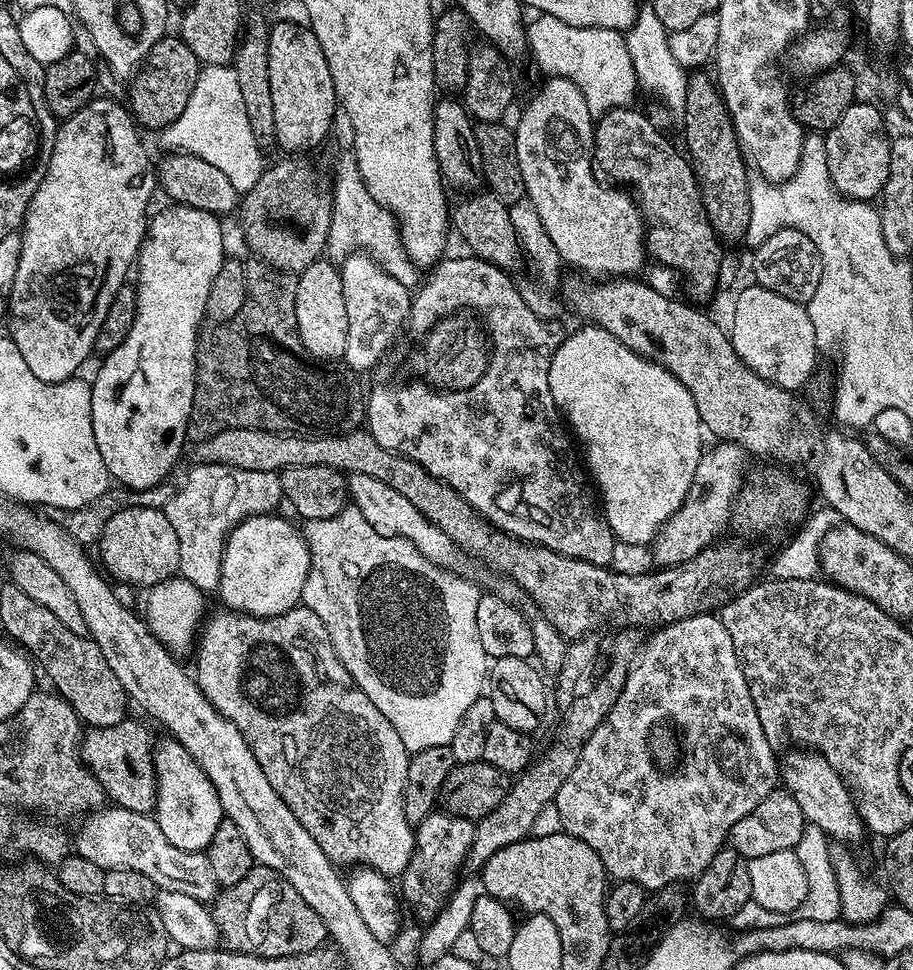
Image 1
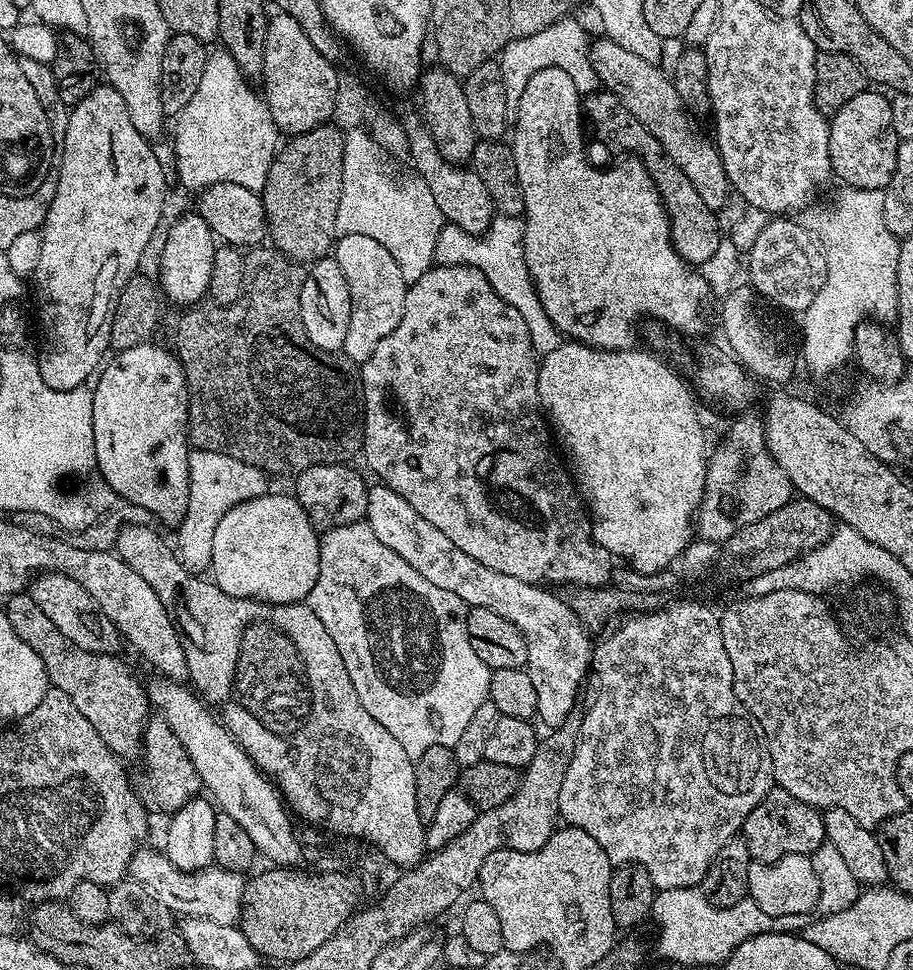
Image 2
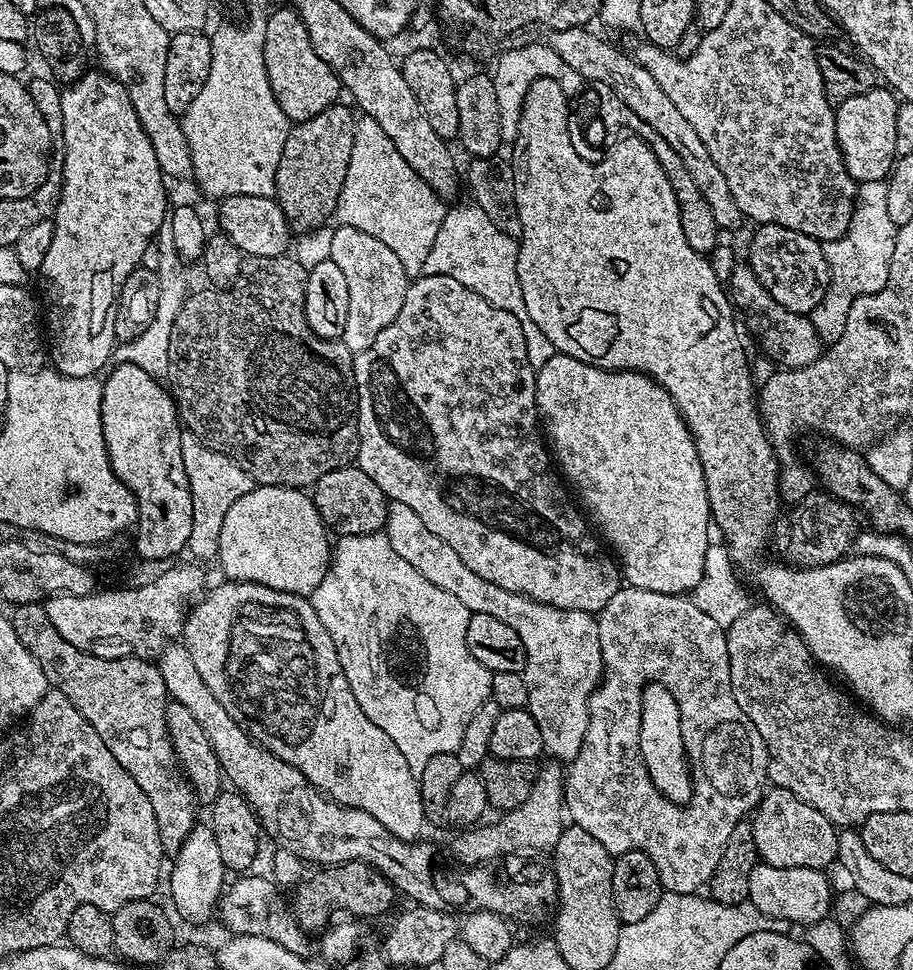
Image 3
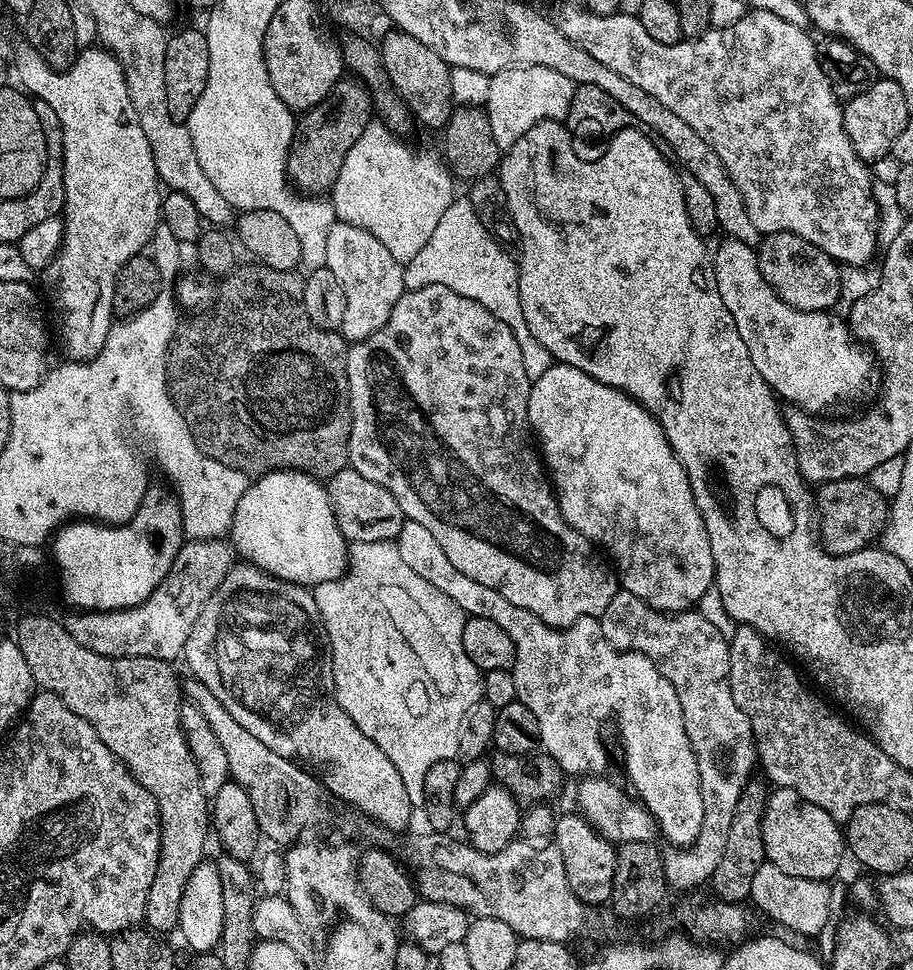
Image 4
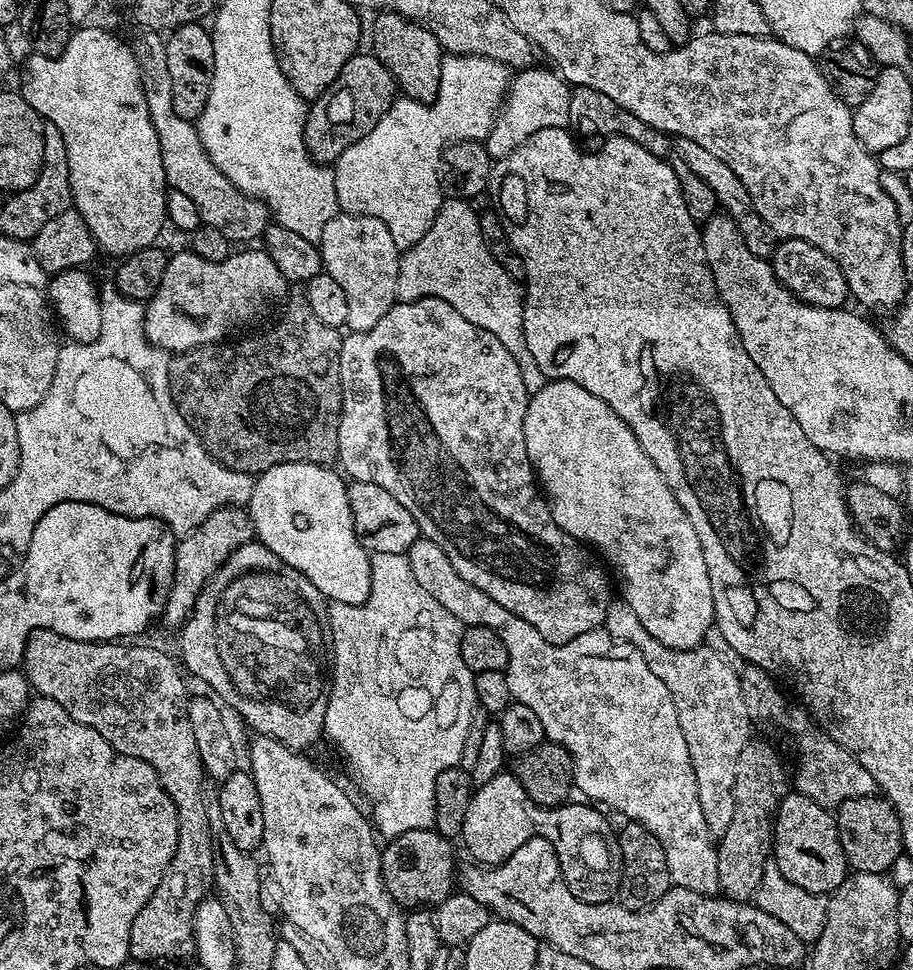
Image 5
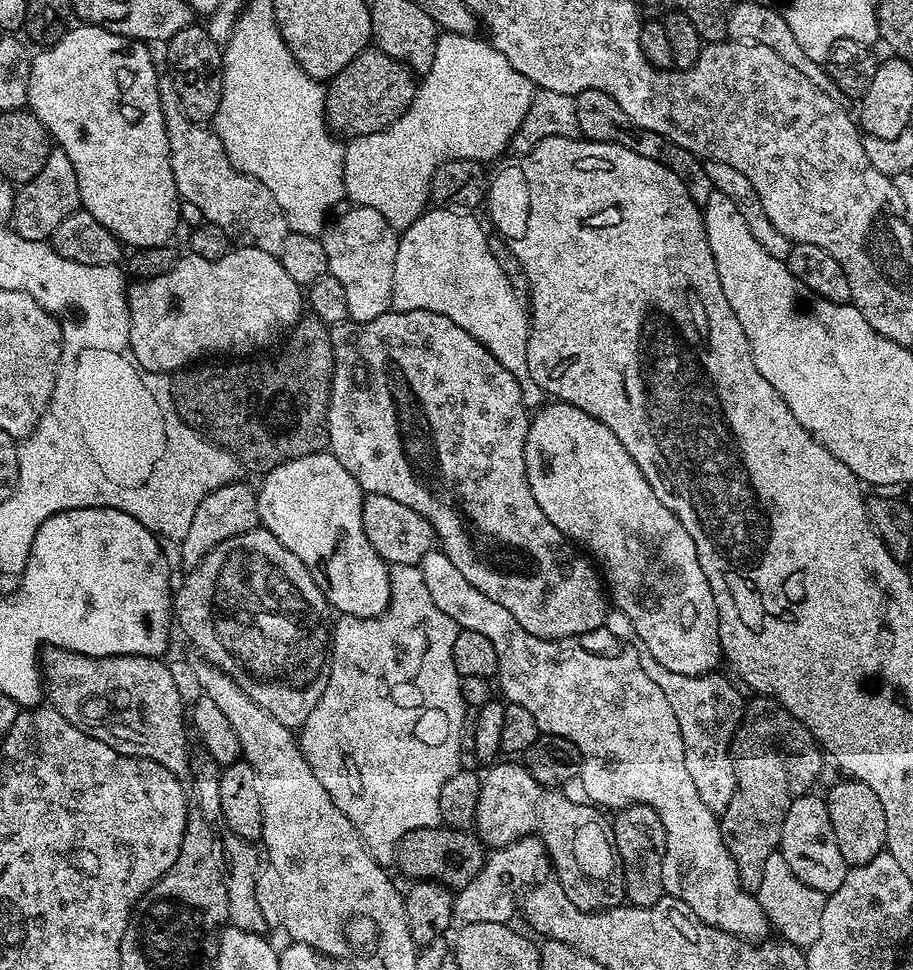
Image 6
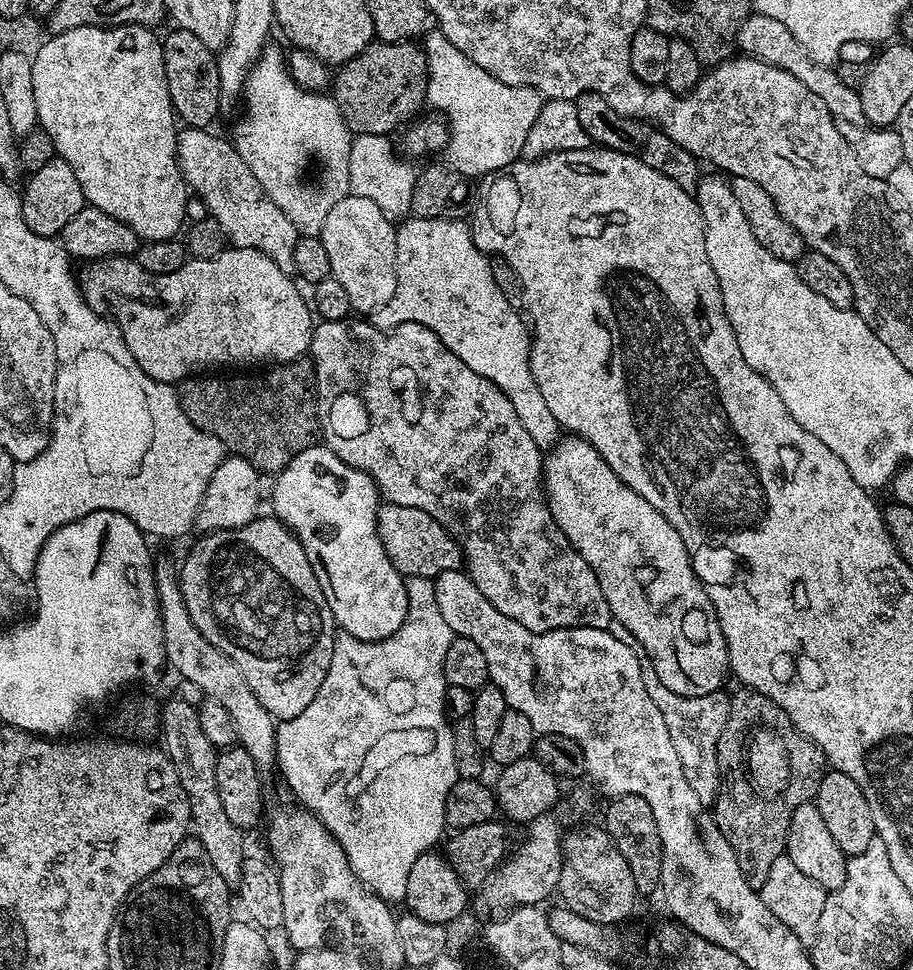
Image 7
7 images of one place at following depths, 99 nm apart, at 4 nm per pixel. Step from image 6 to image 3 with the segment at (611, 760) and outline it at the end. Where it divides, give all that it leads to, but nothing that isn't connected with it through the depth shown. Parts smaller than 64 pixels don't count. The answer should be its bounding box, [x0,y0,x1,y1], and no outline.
[386,500,692,805]

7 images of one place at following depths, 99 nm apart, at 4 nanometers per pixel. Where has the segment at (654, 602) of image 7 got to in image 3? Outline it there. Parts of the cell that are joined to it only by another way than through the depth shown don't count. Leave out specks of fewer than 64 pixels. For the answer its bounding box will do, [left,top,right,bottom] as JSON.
[536,354,712,596]

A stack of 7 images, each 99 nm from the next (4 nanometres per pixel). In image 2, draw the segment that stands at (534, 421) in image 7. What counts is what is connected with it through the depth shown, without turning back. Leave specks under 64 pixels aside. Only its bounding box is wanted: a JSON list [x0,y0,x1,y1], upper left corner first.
[436,215,562,356]

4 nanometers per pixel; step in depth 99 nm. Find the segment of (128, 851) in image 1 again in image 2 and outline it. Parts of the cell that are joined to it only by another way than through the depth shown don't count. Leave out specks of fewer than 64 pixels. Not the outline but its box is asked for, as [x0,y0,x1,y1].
[130,846,246,924]

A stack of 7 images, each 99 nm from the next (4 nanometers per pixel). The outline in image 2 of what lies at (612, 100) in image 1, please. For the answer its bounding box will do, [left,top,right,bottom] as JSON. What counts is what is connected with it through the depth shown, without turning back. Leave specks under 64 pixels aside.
[498,18,598,110]

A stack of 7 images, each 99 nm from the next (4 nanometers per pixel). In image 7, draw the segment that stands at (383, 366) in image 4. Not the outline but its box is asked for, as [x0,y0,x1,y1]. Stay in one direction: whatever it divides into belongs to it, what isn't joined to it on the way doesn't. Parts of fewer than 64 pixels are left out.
[308,320,613,632]

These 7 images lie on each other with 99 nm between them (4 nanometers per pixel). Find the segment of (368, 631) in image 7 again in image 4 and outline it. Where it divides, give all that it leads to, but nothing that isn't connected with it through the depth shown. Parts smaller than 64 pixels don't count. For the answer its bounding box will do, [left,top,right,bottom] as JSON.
[230,470,350,586]

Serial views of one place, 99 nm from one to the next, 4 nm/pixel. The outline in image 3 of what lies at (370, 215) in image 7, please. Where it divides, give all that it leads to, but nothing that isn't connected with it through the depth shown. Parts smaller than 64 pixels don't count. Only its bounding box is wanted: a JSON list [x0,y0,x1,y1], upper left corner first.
[330,224,410,352]

